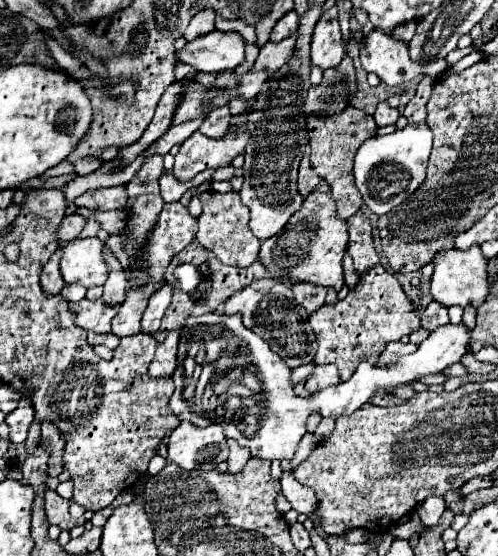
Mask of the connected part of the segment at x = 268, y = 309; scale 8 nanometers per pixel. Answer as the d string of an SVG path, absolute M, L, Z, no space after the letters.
M271 277L253 281L253 285L241 289L233 297L229 297L223 311L225 311L225 315L241 313L243 325L249 329L257 327L257 331L253 331L253 333L257 333L263 341L267 341L269 347L277 355L281 355L291 369L313 361L315 351L317 351L317 337L309 325L307 311L295 301L293 291L285 283L271 279Z

